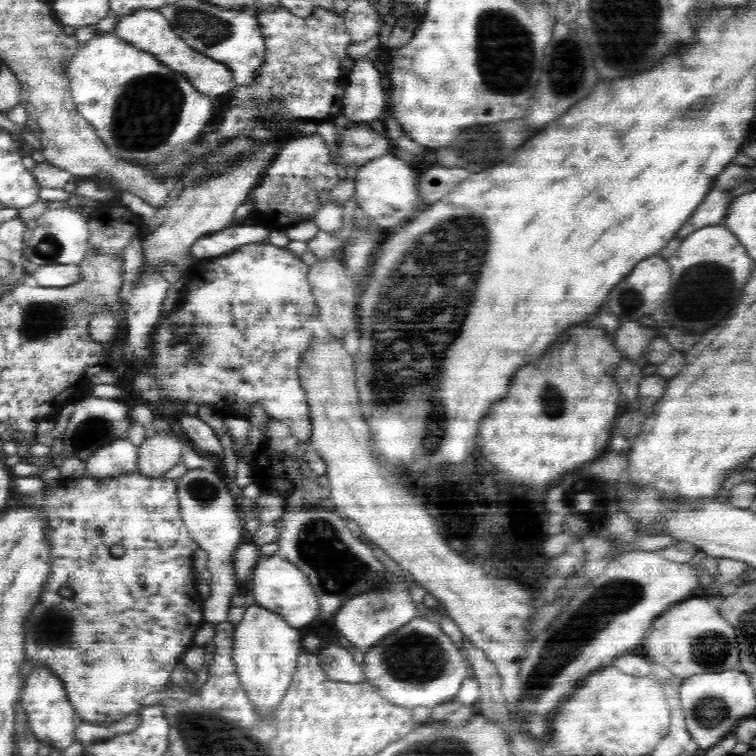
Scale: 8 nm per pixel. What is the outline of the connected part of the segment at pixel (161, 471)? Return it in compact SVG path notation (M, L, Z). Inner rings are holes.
M157 431L139 447L136 471L152 479L161 478L168 470L182 462L184 450L186 446L180 438Z

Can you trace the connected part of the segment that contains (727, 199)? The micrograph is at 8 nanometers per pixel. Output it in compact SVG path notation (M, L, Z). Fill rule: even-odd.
M722 188L711 190L694 210L692 216L688 218L686 224L677 232L677 236L686 238L690 232L698 230L700 227L722 224L734 199L728 192L728 189Z

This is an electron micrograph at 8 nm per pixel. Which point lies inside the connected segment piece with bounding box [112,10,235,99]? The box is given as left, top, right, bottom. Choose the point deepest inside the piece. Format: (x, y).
(148, 30)

